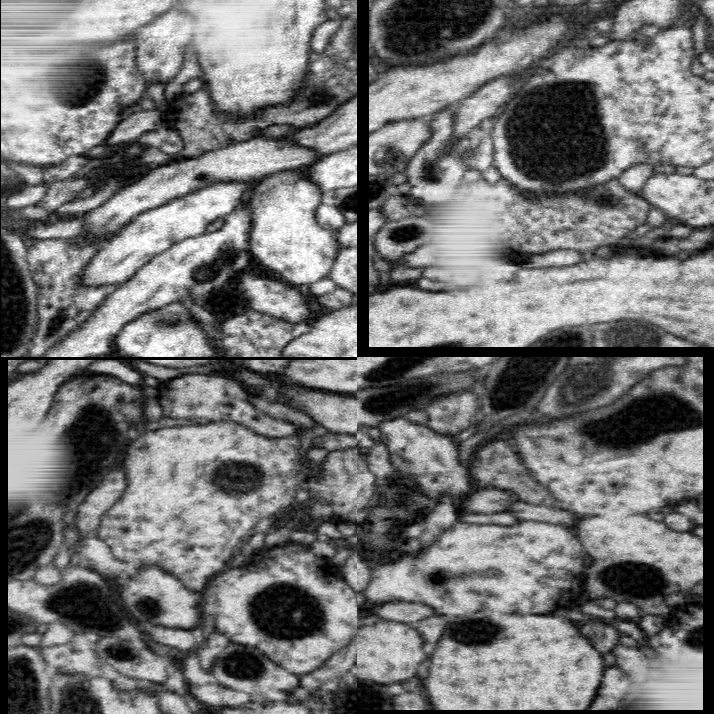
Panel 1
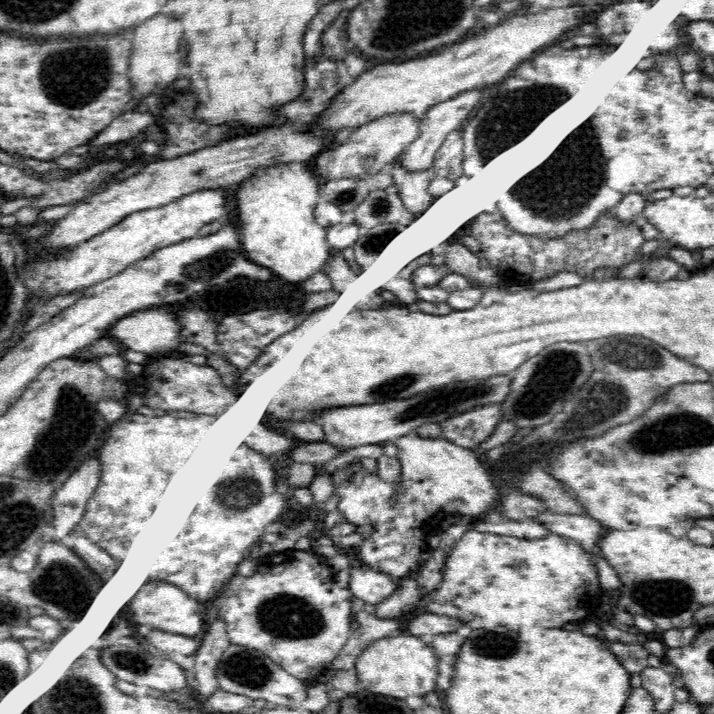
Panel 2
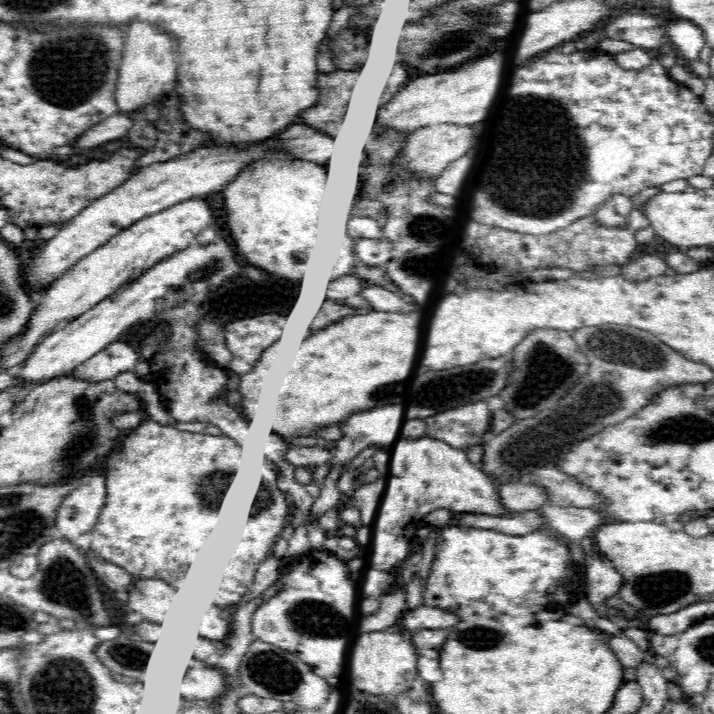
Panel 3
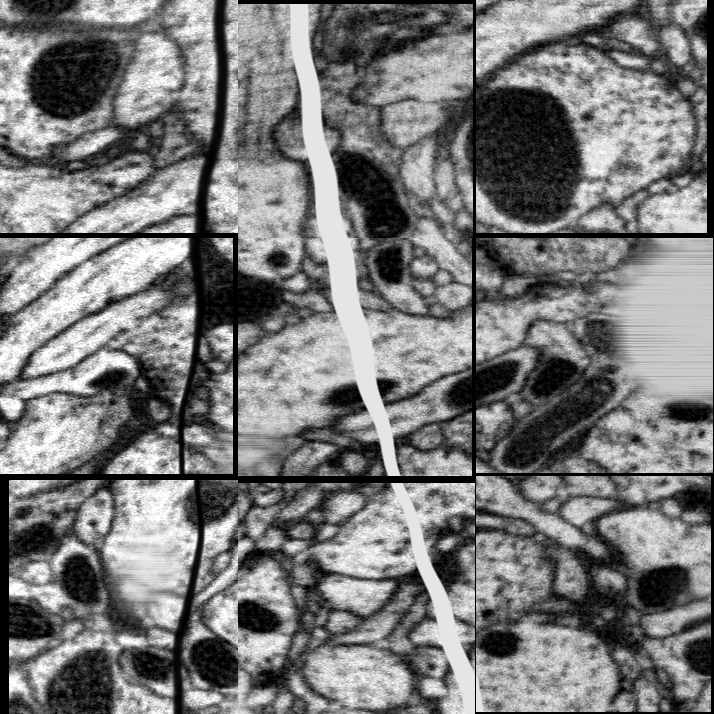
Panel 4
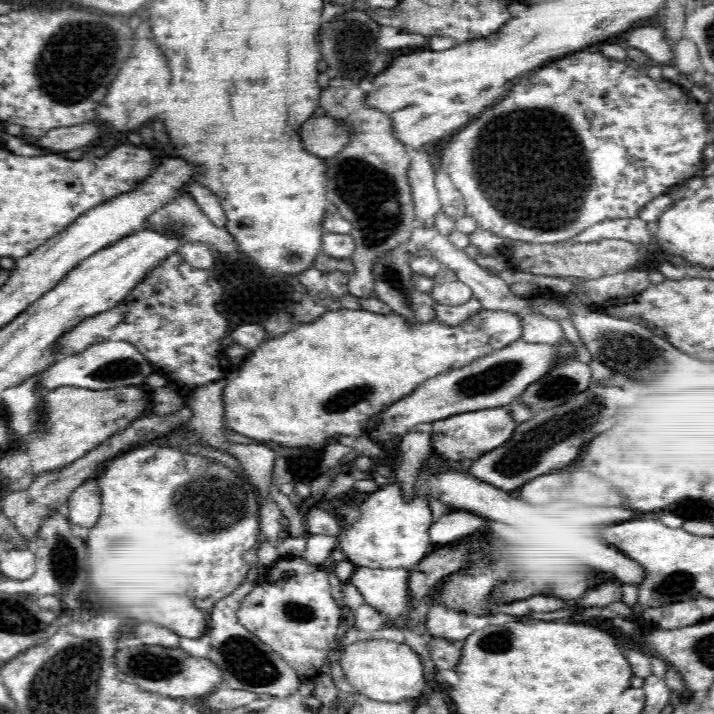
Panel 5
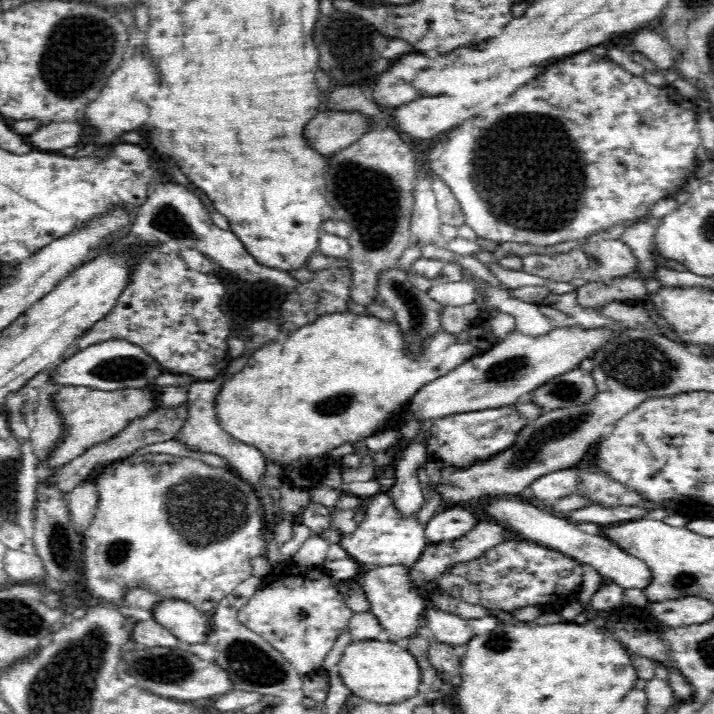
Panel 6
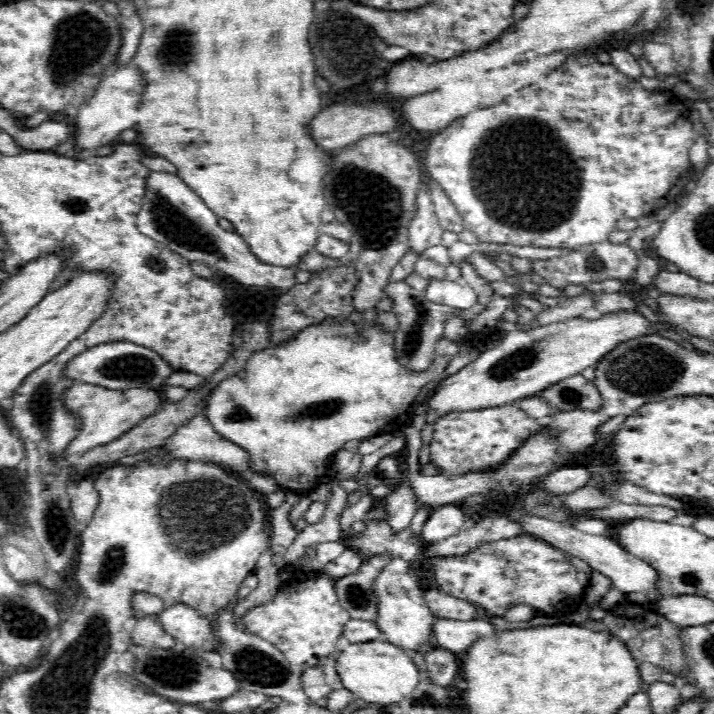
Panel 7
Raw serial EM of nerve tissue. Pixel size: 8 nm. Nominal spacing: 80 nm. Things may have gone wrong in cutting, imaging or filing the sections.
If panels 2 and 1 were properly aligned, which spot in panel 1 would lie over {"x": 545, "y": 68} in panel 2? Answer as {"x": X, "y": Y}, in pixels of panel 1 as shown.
{"x": 566, "y": 65}

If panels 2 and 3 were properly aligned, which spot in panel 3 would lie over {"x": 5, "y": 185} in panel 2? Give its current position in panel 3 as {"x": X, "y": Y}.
{"x": 7, "y": 189}

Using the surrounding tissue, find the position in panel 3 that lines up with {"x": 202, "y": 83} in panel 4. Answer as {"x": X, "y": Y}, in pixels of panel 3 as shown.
{"x": 187, "y": 81}

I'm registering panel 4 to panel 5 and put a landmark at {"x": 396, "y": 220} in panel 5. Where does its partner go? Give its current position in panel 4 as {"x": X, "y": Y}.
{"x": 396, "y": 222}

